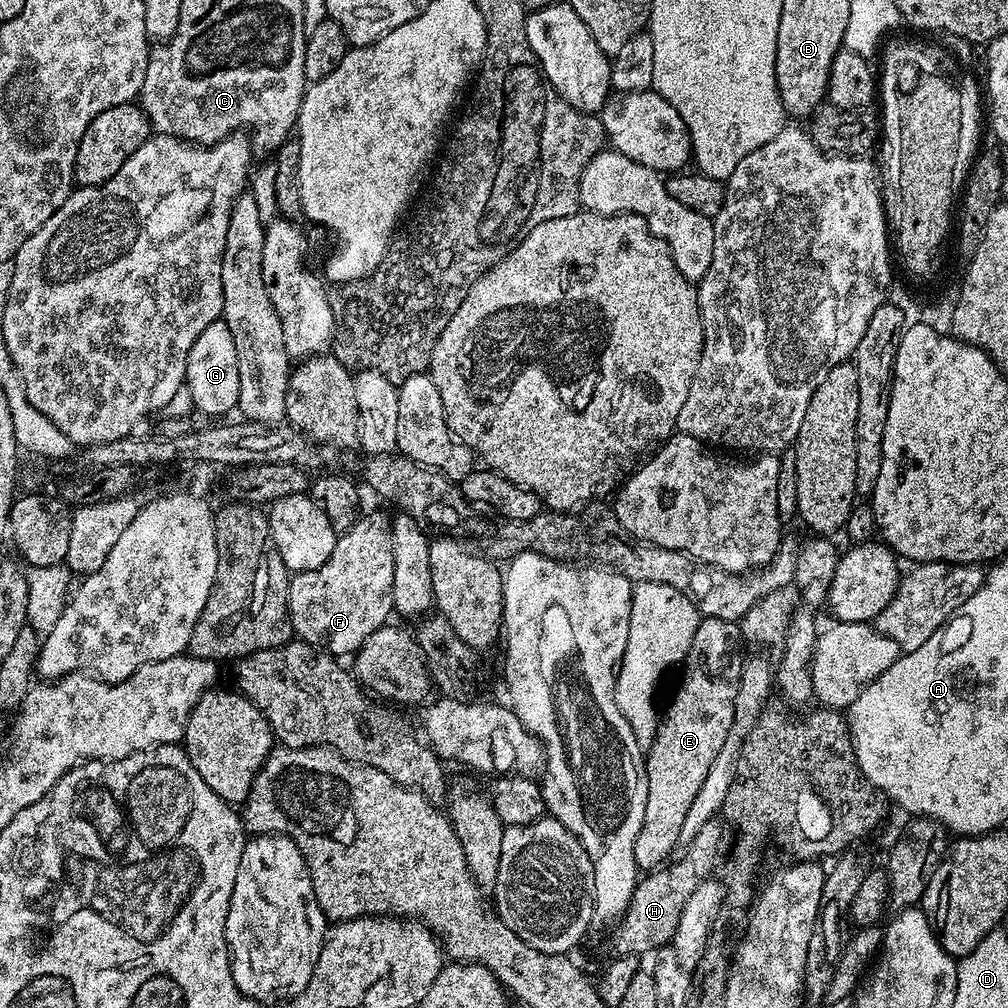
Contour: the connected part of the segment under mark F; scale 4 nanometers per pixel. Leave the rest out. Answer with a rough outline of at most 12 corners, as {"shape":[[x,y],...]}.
{"shape":[[361,518],[288,581],[292,631],[347,657],[393,615],[392,537]]}

